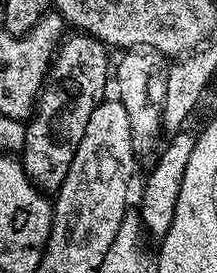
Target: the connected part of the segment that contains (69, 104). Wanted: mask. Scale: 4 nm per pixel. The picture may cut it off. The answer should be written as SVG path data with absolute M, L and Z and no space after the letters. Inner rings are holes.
M66 35L60 41L25 130L25 172L49 194L56 193L63 178L67 178L67 170L79 150L79 142L83 142L83 130L87 130L87 122L91 122L91 110L106 99L105 87L111 84L110 49L96 36L76 35Z

